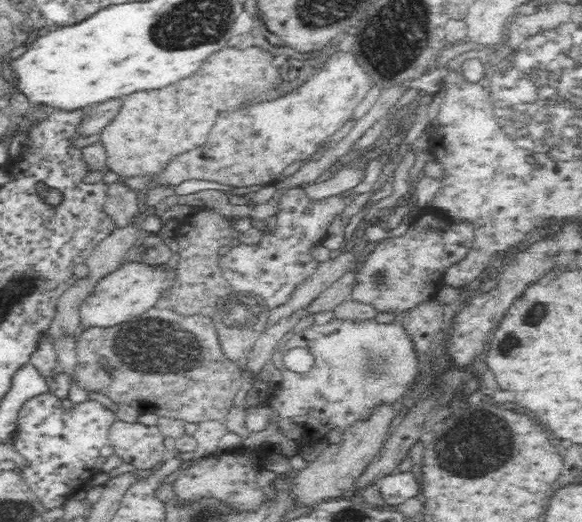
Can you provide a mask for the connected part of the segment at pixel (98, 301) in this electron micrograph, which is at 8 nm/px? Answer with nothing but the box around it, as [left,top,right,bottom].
[79,264,166,331]

